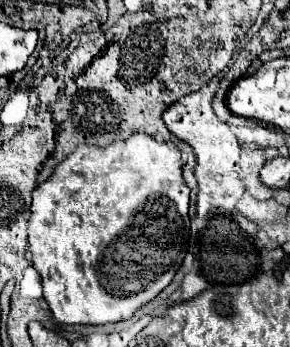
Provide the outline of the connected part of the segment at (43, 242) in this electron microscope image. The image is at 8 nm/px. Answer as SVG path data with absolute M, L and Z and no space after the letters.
M134 133L126 141L116 141L108 147L92 147L80 145L70 157L66 157L50 175L48 181L40 183L32 191L30 207L30 221L28 221L28 247L32 253L32 265L42 277L44 299L54 315L54 319L62 325L108 325L118 321L128 321L142 305L154 299L166 285L170 285L172 277L180 269L184 255L188 251L188 237L190 237L190 219L188 219L188 195L190 189L182 177L182 157L180 149L160 143L146 133Z

